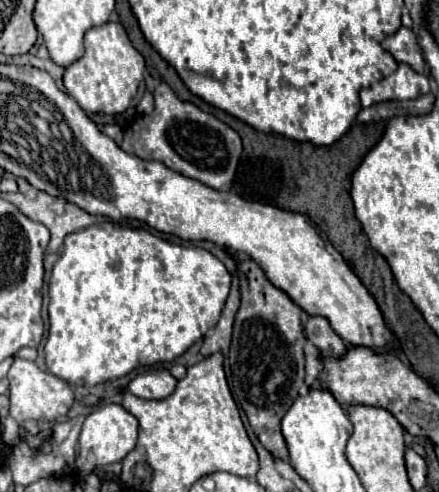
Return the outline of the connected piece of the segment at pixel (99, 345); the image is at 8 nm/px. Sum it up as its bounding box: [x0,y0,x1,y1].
[44,221,232,387]

